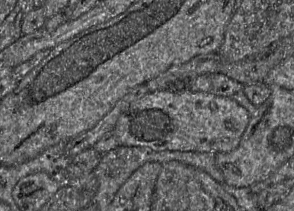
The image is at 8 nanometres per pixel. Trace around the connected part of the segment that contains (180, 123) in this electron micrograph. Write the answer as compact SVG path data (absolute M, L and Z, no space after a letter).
M159 90L133 101L118 118L113 132L120 146L148 147L154 151L230 152L238 147L251 115L235 100L211 92Z

